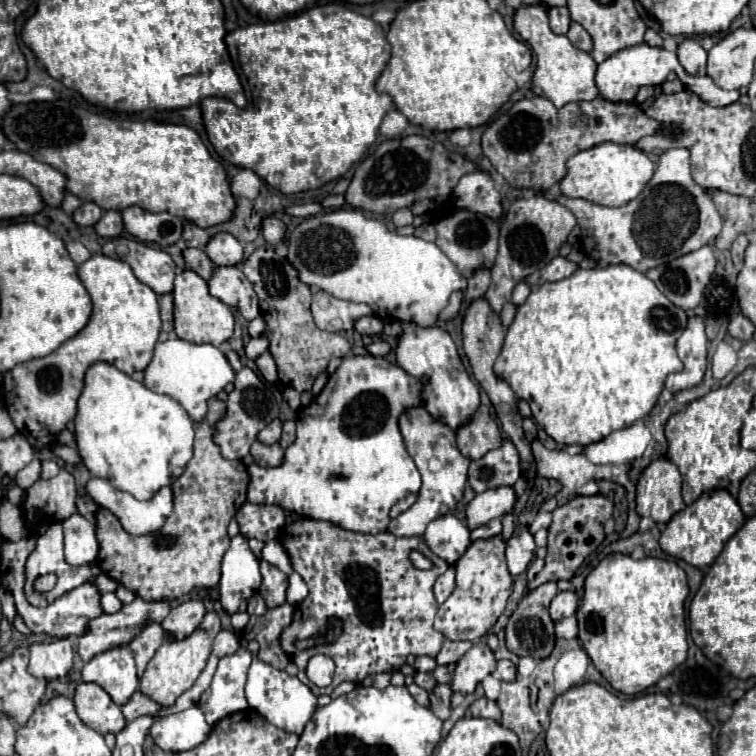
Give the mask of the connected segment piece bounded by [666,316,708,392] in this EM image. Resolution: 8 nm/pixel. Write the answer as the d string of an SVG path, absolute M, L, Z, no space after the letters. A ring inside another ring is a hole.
M698 316L688 320L684 334L676 344L678 356L684 362L684 370L678 374L670 374L666 378L666 388L670 392L680 392L686 388L694 388L702 382L706 372L706 354L708 354L708 338L704 332L704 322Z

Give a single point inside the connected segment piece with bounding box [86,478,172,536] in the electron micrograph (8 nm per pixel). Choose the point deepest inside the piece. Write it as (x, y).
(139, 518)

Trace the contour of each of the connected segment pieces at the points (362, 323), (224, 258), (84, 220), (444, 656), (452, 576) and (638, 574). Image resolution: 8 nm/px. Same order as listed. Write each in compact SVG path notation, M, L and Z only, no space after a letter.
M370 314L370 316L364 316L356 322L356 330L362 335L376 336L376 334L382 334L384 324L376 314Z
M226 232L216 234L208 246L206 246L206 254L208 258L216 264L216 266L236 266L242 262L244 258L244 250L242 244Z
M84 202L74 214L72 214L72 218L74 218L74 222L76 224L80 224L80 226L94 226L100 218L102 218L102 208L100 206L96 206L94 202Z
M446 640L440 654L436 656L436 662L442 666L446 664L456 664L468 650L472 648L472 642L454 642L454 640Z
M450 566L434 584L434 596L436 596L436 602L442 604L450 594L452 590L456 588L456 572L454 572L454 566Z
M610 554L588 574L582 606L576 612L580 626L578 638L594 666L602 672L614 690L628 696L640 694L685 662L688 642L684 601L688 592L690 588L686 582L686 572L673 559L632 560L626 554Z

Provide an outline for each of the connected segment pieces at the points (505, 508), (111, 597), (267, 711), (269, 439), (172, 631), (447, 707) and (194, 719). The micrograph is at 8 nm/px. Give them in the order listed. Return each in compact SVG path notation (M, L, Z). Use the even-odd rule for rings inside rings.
M494 488L482 494L476 494L474 500L466 506L466 522L468 528L474 530L478 526L488 524L494 518L502 518L514 508L514 490L512 488Z
M114 592L102 596L102 610L104 610L106 614L110 614L110 612L118 612L120 608L122 608L122 602L118 600L118 596L116 596Z
M258 658L252 660L252 666L248 670L246 698L250 708L258 710L270 724L292 734L300 734L318 708L318 698L306 684L302 684L296 676L290 676L284 670L276 670Z
M274 420L270 422L260 434L258 434L258 440L262 444L274 444L280 440L280 434L282 434L282 422L280 420Z
M190 600L184 604L178 604L170 610L170 614L166 616L166 620L162 622L162 628L174 638L174 640L182 640L186 636L190 636L198 624L202 622L206 614L206 608L200 600Z
M437 684L435 688L429 692L430 710L442 718L447 720L451 714L451 696L452 690L449 684Z
M192 706L178 714L156 716L150 734L162 750L184 752L202 744L210 734L210 726L204 720L202 710Z

